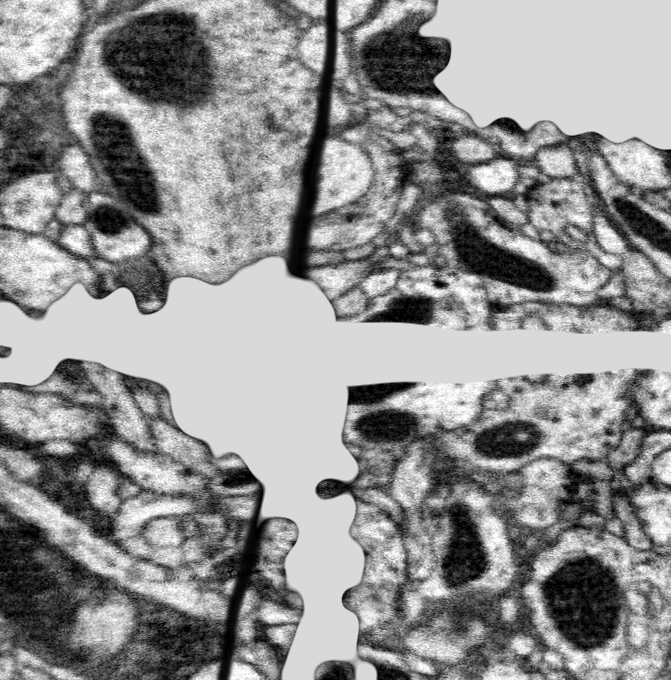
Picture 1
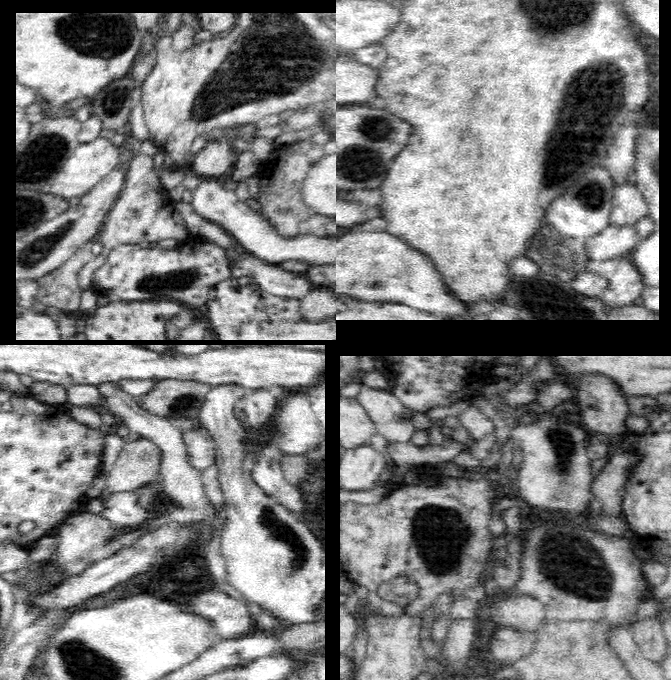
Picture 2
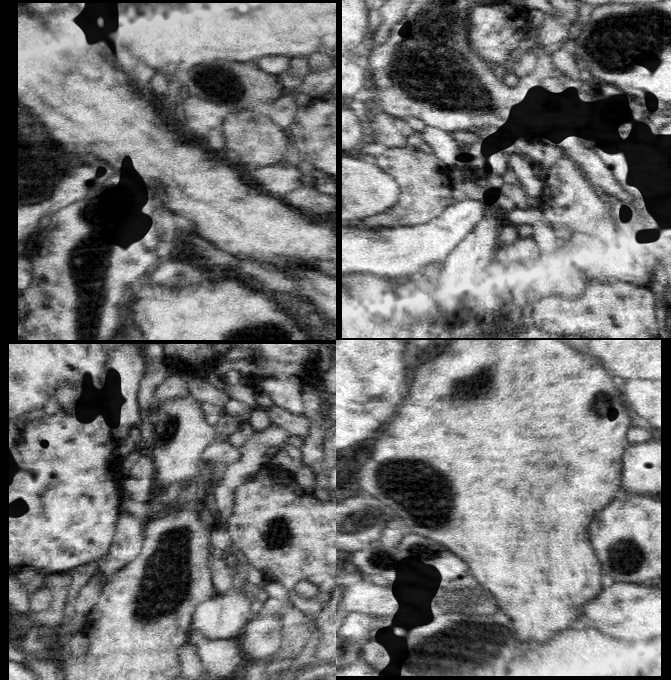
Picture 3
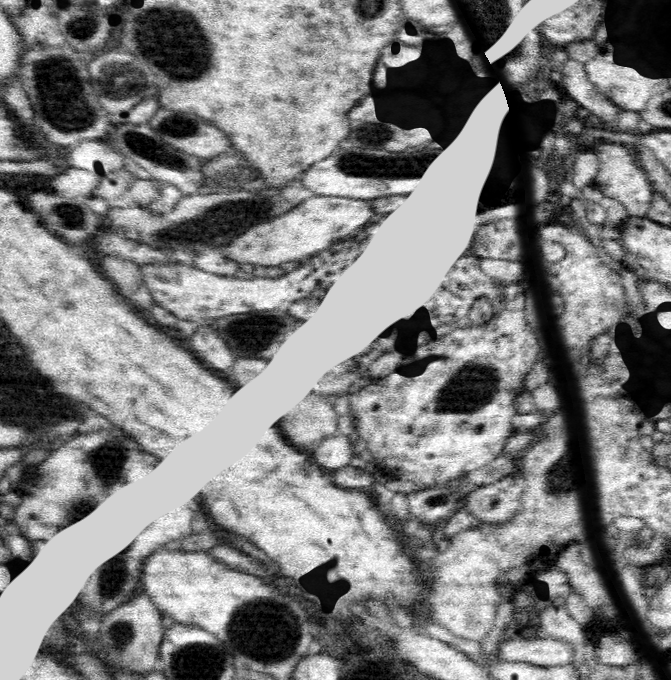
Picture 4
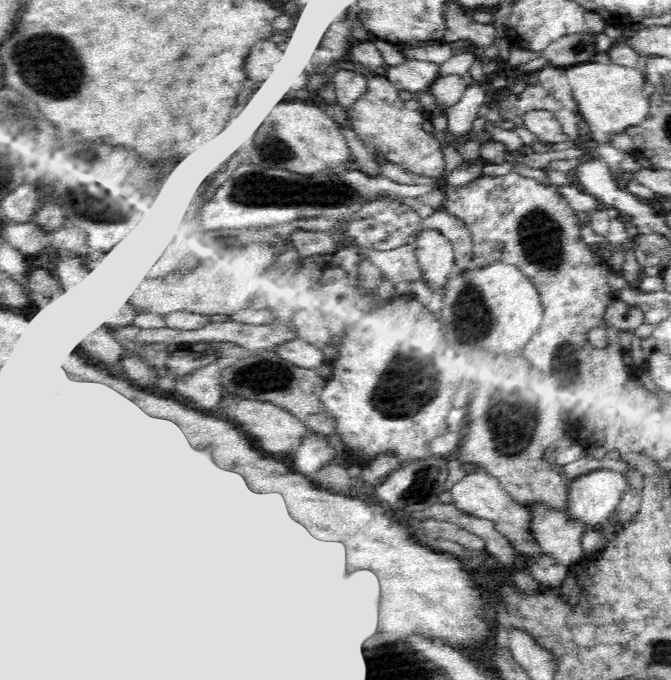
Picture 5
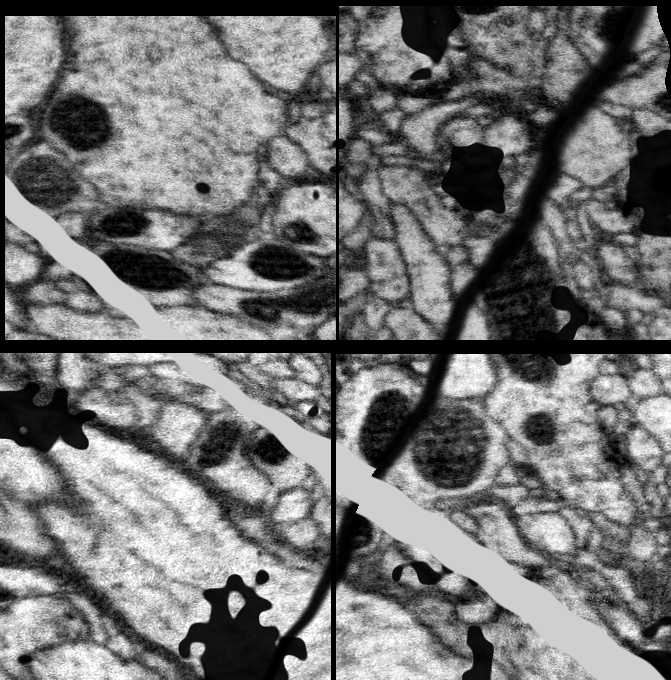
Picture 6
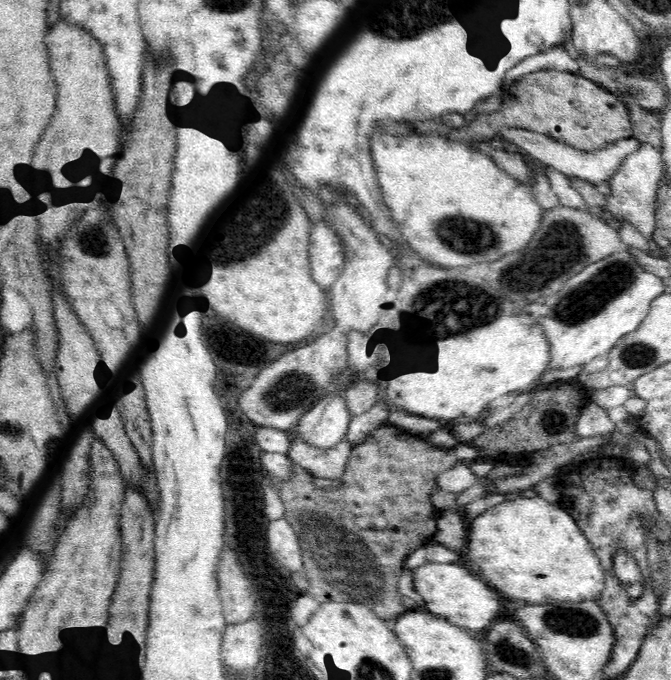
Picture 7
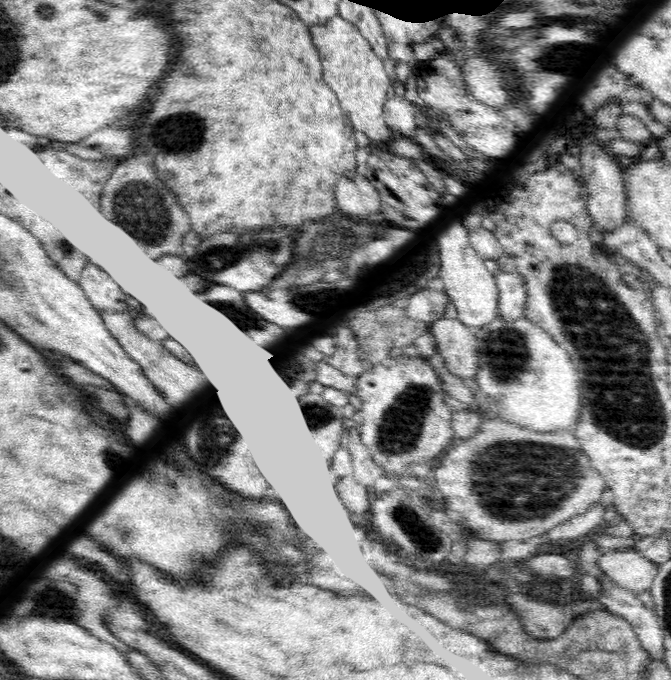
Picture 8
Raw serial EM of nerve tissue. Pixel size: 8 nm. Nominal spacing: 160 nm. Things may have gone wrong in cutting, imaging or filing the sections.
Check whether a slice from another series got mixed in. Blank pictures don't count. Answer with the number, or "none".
7

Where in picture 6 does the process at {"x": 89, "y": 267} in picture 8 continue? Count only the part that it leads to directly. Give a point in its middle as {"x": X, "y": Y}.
{"x": 13, "y": 263}

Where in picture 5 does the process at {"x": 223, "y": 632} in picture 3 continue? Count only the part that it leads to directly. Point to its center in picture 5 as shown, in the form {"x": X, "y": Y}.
{"x": 598, "y": 494}

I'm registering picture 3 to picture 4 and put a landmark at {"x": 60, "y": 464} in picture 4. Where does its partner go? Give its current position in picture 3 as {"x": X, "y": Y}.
{"x": 64, "y": 218}

